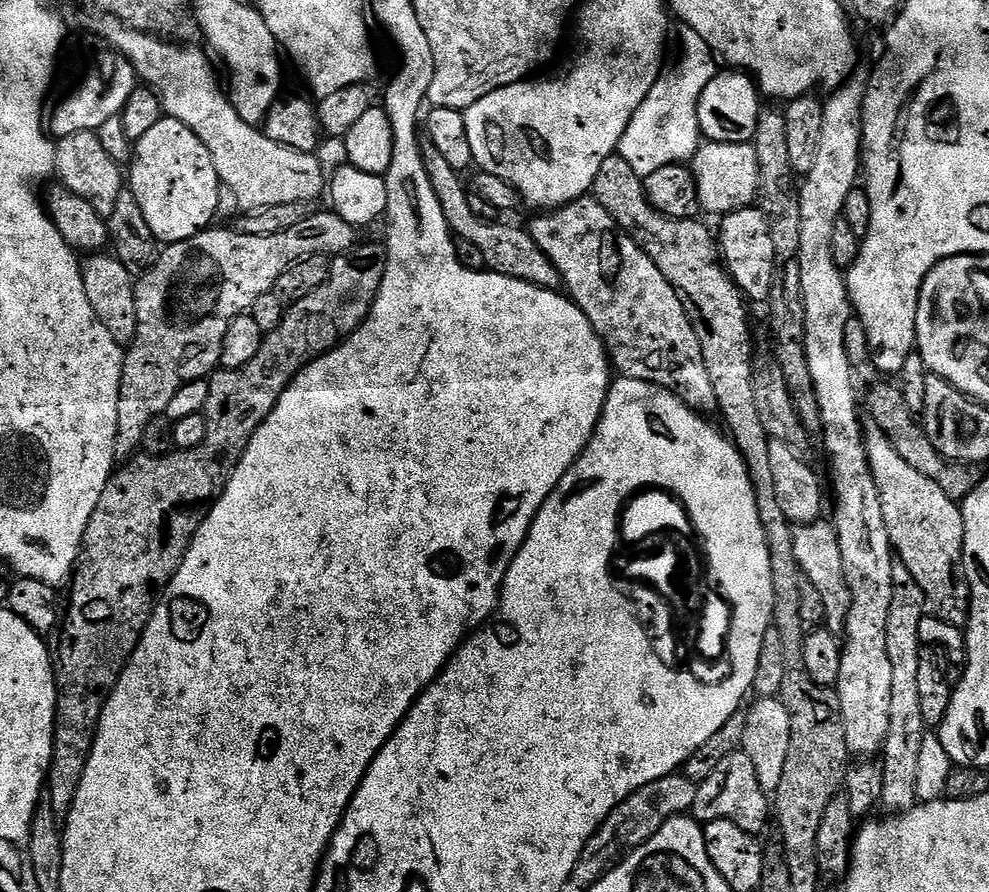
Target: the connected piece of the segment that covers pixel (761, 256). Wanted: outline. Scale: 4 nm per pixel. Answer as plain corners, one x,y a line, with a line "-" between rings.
756,206
739,208
729,212
719,224
718,247
729,277
749,301
767,301
772,294
778,265
774,241
770,238
770,222
766,222
766,214

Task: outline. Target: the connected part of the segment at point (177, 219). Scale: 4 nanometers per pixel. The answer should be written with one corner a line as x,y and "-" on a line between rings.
162,118
158,126
152,127
147,134
142,134
142,138
134,144
130,171
130,191
134,198
138,198
138,206
142,206
142,215
146,217
150,230
154,230
161,245
177,244
186,238
194,238
194,234
204,231
217,219
221,181
215,170
214,158
199,140
198,134
194,134
194,130
187,128
182,122

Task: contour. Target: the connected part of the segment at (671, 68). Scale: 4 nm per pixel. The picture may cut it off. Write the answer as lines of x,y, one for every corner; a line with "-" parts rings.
679,22
669,23
666,63
620,139
618,155
630,162
634,174
643,178
654,174
654,170
662,170
662,166
683,164
695,156
702,143
698,102
702,90
718,75
716,64
712,47
702,42
694,30

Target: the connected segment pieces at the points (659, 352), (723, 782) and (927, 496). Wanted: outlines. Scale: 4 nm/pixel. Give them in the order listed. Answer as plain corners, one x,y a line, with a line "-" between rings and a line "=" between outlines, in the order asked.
591,194
579,196
574,202
563,204
560,208
553,208
545,211
543,214
536,214
536,217
532,220
532,224
529,223
527,225
527,230
534,238
534,242
538,242
540,249
548,255
550,262
554,262
563,287
565,289
568,287
566,289
567,295
583,310
588,321
594,326
596,333
600,335
600,341
603,342
604,348
608,352
609,361
613,369
620,376
638,378
639,380
650,382
654,386
662,386
666,390
673,392
679,400
689,404
695,412
712,414
717,411
716,399
714,398
714,385
710,382
710,373
706,371
706,362
702,362
702,346
698,346
698,334
694,334
694,326
690,322
690,318
686,314
686,310
682,306
682,302
678,298
674,286
670,286
670,282
666,282
666,278
662,278
662,270
658,270
658,266
654,266
654,262
650,262
648,255
616,225
614,218
610,218
610,214
606,214
606,206
602,206
597,202
596,197
=
743,750
734,754
726,754
718,766
703,782
696,785
696,797
691,815
701,822
709,820
729,820
742,826
742,830
753,834
770,824
770,796
758,786
758,774
754,771
754,762
746,758
=
870,418
863,421
864,441
866,442
866,454
870,458
870,470
874,474
874,482
878,486
878,494
882,498
882,514
886,516
886,530
890,534
890,542
892,543
893,553
898,557
899,563
906,566
906,570
910,570
910,574
914,578
914,582
922,590
927,607
930,609
931,615
942,618
942,622
950,622
954,626
964,628
968,623
968,611
972,605
972,595
968,589
968,579
964,576
964,513
961,505
948,497
935,482
930,482
930,478
926,478
923,474
918,474
918,470
914,470
914,466
910,466
910,462
906,462
902,458
902,454
898,454
898,450
894,450
894,446
890,446
890,438
886,438
886,434
882,434
882,430
878,426
878,422
874,422

